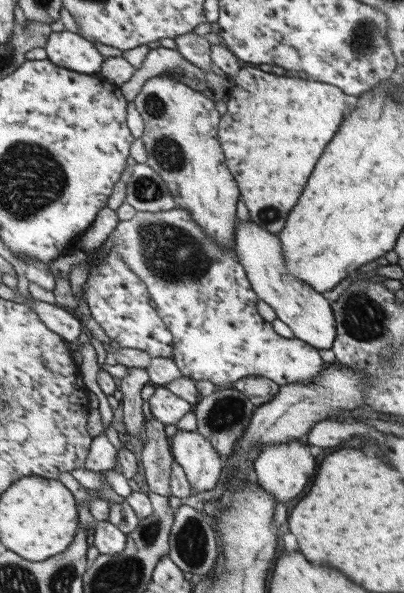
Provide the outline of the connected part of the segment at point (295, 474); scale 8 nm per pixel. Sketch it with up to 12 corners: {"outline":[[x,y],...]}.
{"outline":[[306,439],[271,445],[254,460],[257,481],[287,503],[315,475]]}

